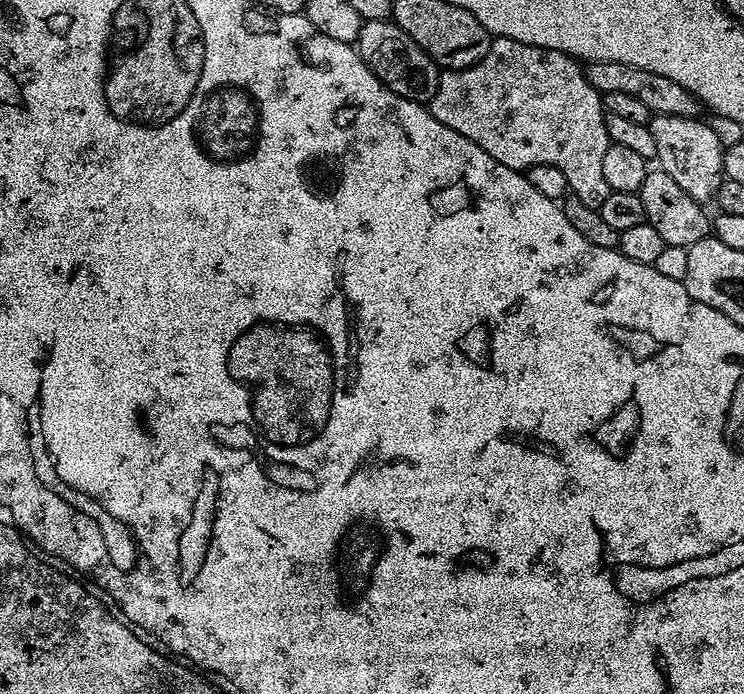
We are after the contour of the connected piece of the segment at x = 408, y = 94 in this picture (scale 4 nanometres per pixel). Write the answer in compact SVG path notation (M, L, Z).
M366 20L356 39L355 49L369 70L394 94L427 105L438 90L441 69L424 51L391 20Z

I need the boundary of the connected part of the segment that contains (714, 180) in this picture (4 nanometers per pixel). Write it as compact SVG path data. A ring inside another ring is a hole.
M653 115L647 126L650 134L654 134L656 160L663 172L670 174L670 178L690 194L690 198L708 202L713 199L724 176L725 145L720 144L719 134L702 121L700 118L691 120L681 116Z

